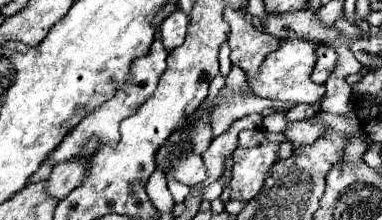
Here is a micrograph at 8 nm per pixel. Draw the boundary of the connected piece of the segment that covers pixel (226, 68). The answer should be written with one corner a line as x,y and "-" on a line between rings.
224,42
221,45
219,56
218,56
219,64
220,64
219,65
219,72
223,76
228,75
228,73
231,69
231,66
232,66
232,63
230,60
230,53
231,53
231,50
230,50
228,43

